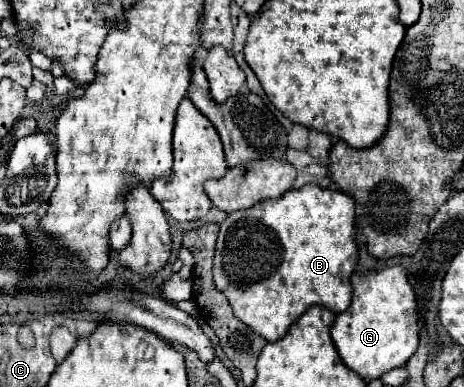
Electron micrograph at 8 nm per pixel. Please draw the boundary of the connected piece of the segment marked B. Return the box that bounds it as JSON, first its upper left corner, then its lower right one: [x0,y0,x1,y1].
[213,184,357,342]

